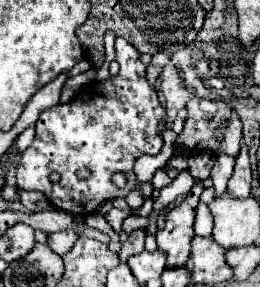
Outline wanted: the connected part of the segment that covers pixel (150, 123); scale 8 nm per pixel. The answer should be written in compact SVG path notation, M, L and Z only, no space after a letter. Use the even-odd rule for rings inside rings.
M115 39L115 61L119 63L121 71L115 77L109 77L107 81L91 81L87 83L73 101L61 103L57 107L45 109L37 123L35 123L35 139L33 143L19 153L17 163L17 189L29 189L29 191L43 191L51 205L57 209L63 209L71 215L89 215L95 213L97 207L105 201L111 201L115 197L127 197L137 187L137 177L133 173L133 165L139 155L157 155L163 147L161 131L165 129L165 109L161 107L157 99L157 91L147 83L145 79L145 65L139 61L139 53L133 45L129 45L125 39ZM79 169L91 169L89 179L79 179ZM115 171L123 171L127 175L127 185L123 189L115 187L111 181L111 175ZM51 173L59 173L59 181L53 183L49 179Z

